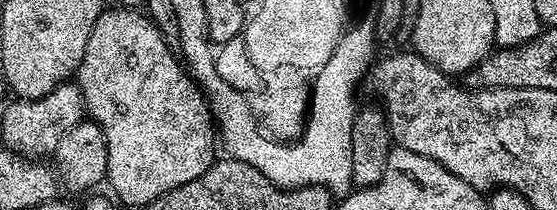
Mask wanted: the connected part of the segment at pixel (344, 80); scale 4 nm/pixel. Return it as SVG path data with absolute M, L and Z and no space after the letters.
M366 18L359 26L359 36L354 30L347 31L344 39L336 46L332 58L328 58L324 70L320 70L310 89L305 128L296 142L283 142L267 135L260 127L246 96L224 82L224 78L220 78L216 61L210 64L210 60L216 56L215 51L206 52L206 48L211 45L206 31L207 25L204 23L185 26L180 32L180 54L199 85L208 93L221 143L223 140L230 151L227 153L235 160L248 162L248 166L256 166L256 170L260 170L264 178L268 178L279 188L293 190L315 184L328 189L332 194L349 193L352 188L352 122L356 111L354 87L362 79L362 83L367 79L375 59L373 19Z

